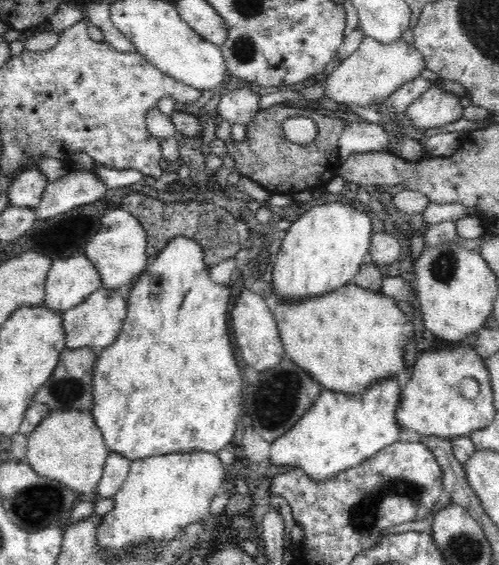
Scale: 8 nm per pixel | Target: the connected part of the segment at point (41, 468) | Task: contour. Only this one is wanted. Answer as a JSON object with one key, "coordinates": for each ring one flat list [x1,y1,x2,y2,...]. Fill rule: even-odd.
{"coordinates":[[91,409,51,410,38,424,38,428,27,436,26,462,36,474,57,480,76,494,95,492,108,458,109,450,103,434,95,423]]}

